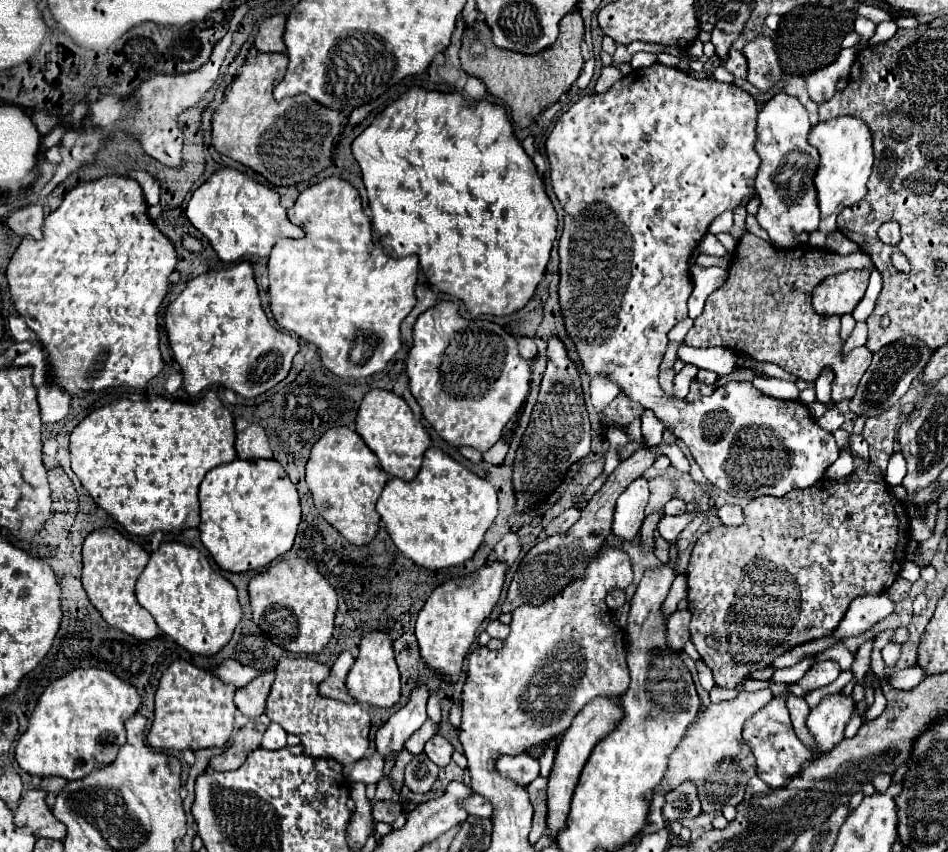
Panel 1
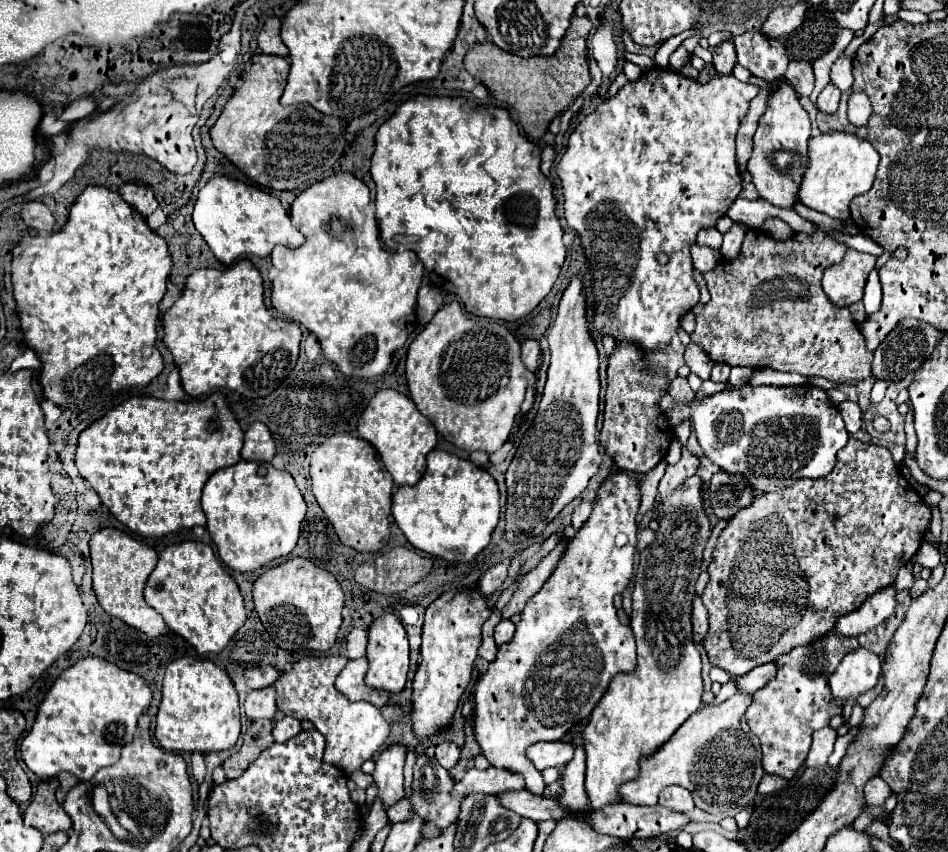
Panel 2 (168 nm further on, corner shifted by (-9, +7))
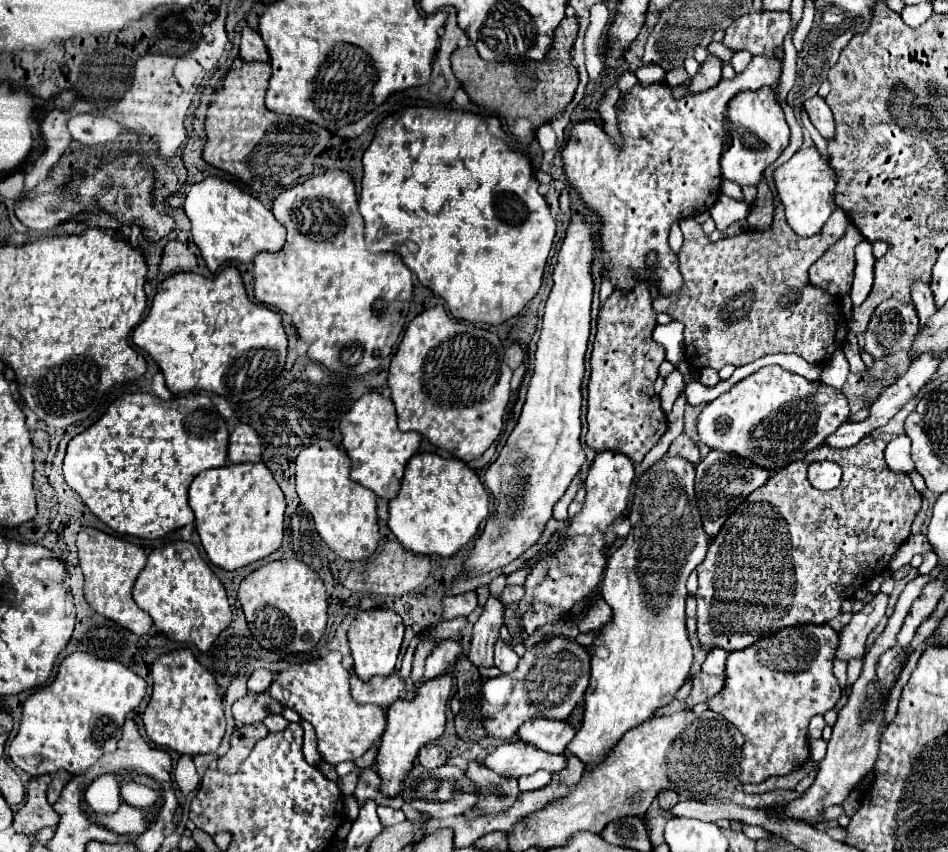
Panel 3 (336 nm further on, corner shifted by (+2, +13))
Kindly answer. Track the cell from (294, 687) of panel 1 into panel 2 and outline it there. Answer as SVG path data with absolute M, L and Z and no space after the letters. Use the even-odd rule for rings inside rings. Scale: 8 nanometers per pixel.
M345 655L299 659L289 673L283 673L279 677L275 689L279 711L299 721L311 721L325 735L327 743L323 761L335 765L343 773L353 773L379 751L379 747L389 737L389 725L377 707L363 701L351 703L345 695L335 689L335 677L341 673L347 661L349 659Z

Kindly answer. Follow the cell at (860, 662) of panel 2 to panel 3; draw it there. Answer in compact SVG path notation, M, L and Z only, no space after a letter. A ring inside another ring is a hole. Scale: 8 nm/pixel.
M876 593L872 601L864 603L864 607L858 613L854 613L852 621L840 631L840 643L836 651L836 657L840 661L848 663L850 659L866 655L866 649L864 649L866 637L884 617L886 605L888 605L888 595Z

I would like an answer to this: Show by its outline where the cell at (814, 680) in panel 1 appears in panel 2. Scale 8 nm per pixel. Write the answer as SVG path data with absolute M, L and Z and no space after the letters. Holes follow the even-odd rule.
M827 633L807 645L797 645L787 655L775 659L777 677L773 677L765 687L753 693L753 701L745 711L745 719L751 731L761 741L761 763L765 773L791 779L807 759L811 735L817 729L829 725L829 719L833 715L843 713L843 703L839 699L833 699L831 689L827 687L827 679L833 675L839 659L855 647L859 647L857 637Z

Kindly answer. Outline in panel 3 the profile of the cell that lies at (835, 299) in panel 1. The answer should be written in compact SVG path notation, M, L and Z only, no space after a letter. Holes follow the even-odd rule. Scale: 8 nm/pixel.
M850 225L846 235L810 267L812 285L822 287L832 297L846 295L854 277L854 247L862 239L862 233Z

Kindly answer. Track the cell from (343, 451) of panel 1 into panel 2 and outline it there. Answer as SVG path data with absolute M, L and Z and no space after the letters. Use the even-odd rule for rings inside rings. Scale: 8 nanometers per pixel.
M353 433L331 435L311 453L313 495L331 521L339 541L359 553L377 553L389 541L393 479L383 469L377 451Z

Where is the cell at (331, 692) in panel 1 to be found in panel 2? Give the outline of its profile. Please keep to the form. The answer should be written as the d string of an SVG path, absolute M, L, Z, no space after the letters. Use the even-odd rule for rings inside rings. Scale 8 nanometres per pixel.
M355 659L349 661L347 667L339 673L335 687L351 701L369 701L375 707L383 707L389 703L389 693L371 689L365 685L365 671L367 671L367 659Z

